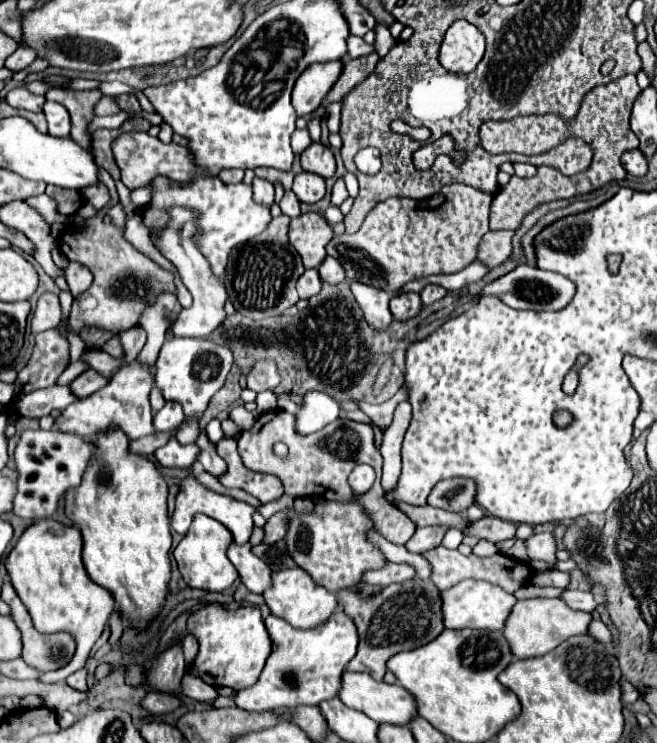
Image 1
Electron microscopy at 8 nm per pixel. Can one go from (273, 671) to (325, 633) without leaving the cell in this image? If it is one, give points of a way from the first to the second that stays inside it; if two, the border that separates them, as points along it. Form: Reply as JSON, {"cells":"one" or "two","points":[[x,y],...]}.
{"cells":"one","points":[[301,657]]}

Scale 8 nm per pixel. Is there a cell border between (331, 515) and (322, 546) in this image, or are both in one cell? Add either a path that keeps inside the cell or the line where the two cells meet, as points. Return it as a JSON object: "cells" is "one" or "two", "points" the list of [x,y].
{"cells":"one","points":[[326,547]]}

